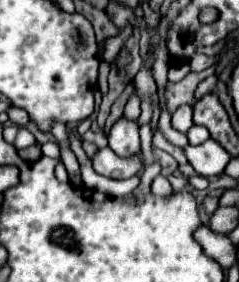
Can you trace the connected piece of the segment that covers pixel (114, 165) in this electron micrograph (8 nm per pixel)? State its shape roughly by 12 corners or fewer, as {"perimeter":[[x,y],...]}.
{"perimeter":[[110,148],[92,156],[92,168],[100,176],[124,180],[144,168],[140,154],[132,160],[114,156]]}

